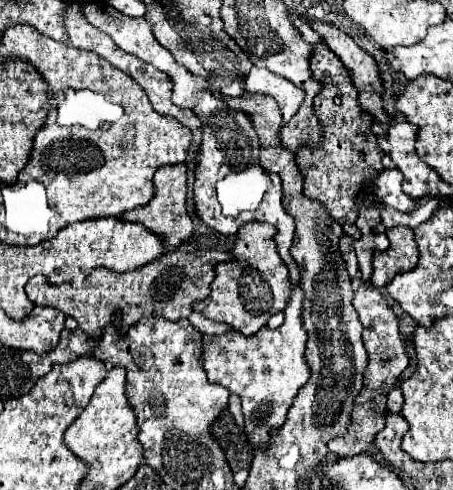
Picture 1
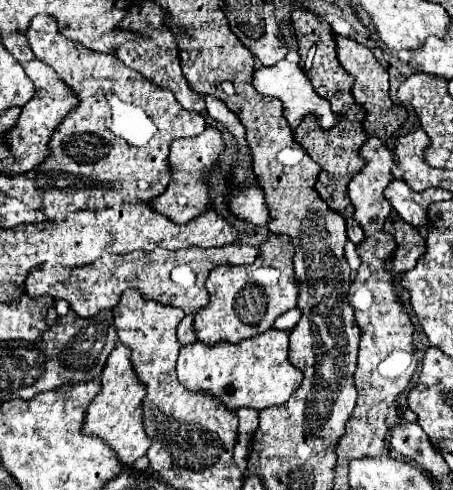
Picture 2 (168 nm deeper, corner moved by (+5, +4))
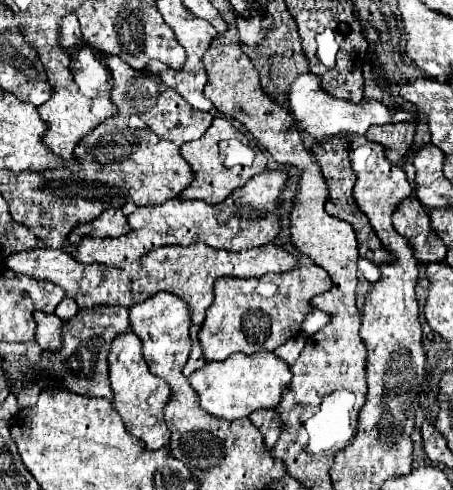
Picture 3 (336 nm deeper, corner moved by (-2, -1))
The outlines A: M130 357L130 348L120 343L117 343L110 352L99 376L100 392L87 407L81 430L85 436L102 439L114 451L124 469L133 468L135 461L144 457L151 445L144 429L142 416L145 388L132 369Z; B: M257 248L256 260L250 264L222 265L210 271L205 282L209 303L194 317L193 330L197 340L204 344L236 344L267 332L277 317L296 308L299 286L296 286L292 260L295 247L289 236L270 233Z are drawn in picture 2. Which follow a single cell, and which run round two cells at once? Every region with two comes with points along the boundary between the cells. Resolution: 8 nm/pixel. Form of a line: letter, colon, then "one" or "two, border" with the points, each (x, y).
A: one
B: one

